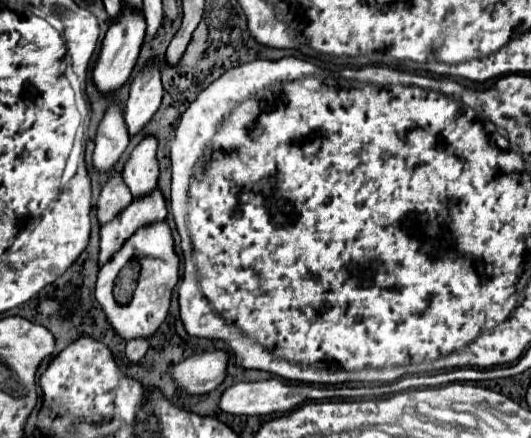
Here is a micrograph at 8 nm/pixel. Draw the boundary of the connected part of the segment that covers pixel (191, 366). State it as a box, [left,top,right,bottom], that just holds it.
[170,350,230,394]

